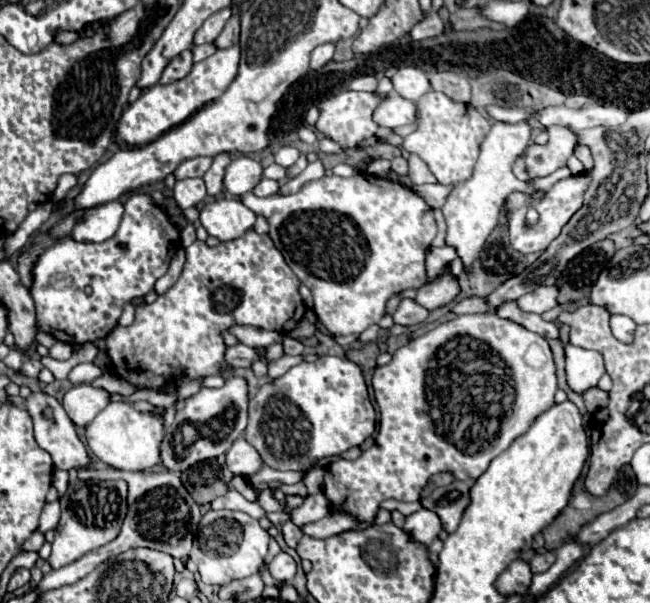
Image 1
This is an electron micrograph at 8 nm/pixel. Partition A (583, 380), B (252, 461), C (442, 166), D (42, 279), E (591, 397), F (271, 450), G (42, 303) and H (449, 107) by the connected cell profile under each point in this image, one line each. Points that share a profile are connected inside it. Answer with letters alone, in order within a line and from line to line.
A
B
C H
D G
E
F

